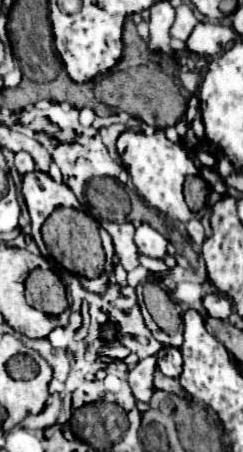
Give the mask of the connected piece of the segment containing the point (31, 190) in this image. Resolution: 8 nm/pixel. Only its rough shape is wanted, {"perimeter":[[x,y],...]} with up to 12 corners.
{"perimeter":[[47,173],[23,175],[33,239],[43,255],[41,225],[57,207],[79,201],[65,183]]}

